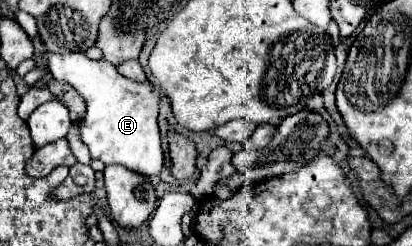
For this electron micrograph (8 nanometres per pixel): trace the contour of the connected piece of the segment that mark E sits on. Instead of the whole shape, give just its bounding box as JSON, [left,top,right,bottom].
[47,52,163,180]

